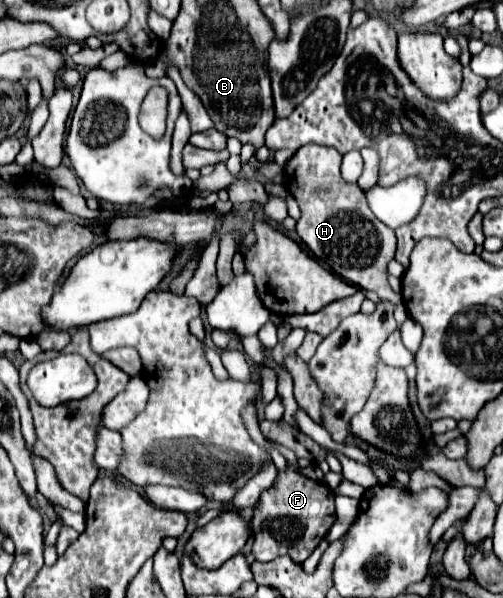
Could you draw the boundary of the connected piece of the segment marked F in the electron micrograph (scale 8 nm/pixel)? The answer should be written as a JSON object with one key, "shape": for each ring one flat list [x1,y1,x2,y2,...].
{"shape":[[287,463,285,471,279,471,277,481,261,491,261,497,253,507,251,533,257,561,273,561,281,555,289,555,293,561,303,563,335,523,333,499,335,493,327,489,325,483,313,483,313,479,307,479,305,475,297,475,297,469]]}

